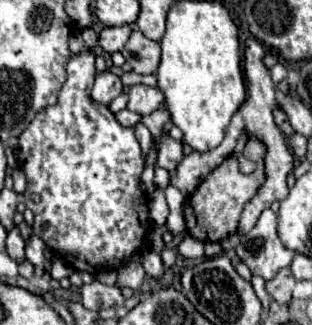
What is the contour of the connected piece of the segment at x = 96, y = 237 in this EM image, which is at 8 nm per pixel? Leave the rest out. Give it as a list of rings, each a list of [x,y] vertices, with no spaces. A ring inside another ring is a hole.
[[[92,51],[72,55],[66,71],[68,77],[60,89],[58,103],[36,113],[32,123],[18,137],[16,155],[28,179],[26,195],[40,195],[38,203],[24,201],[26,207],[34,211],[34,233],[72,269],[98,273],[100,269],[122,265],[132,253],[144,251],[148,247],[148,233],[152,223],[148,221],[148,199],[140,189],[144,161],[134,129],[122,127],[106,105],[91,100],[90,89],[96,77]],[[42,223],[50,223],[48,229],[42,229]]]

